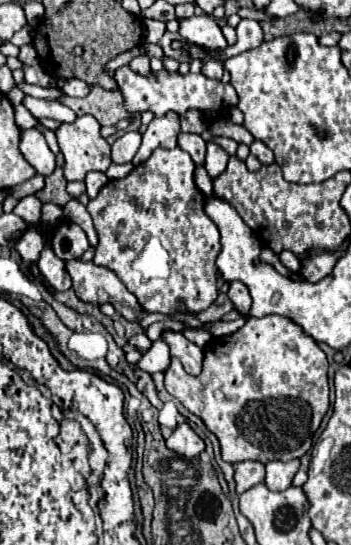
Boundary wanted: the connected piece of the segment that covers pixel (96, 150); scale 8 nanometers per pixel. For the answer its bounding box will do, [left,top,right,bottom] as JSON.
[56,116,110,180]

